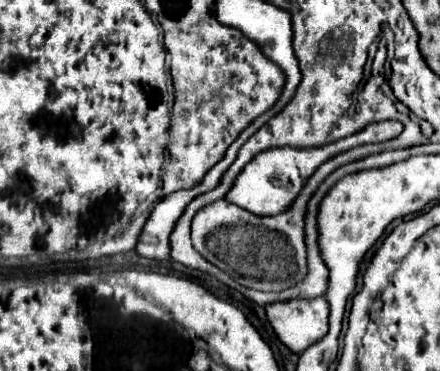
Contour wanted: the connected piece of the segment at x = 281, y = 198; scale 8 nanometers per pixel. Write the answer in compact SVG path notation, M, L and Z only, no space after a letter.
M387 120L387 122L375 122L375 124L369 124L367 128L363 128L361 132L353 134L353 136L347 136L343 140L337 140L337 142L331 142L327 146L321 146L321 148L309 148L309 150L299 150L299 148L271 148L271 150L265 150L261 154L257 154L245 168L243 172L237 176L233 188L229 190L229 194L225 196L229 202L257 214L257 216L277 216L285 210L291 208L291 204L295 202L295 198L299 196L299 192L303 190L303 186L307 184L309 176L323 164L327 162L329 158L345 152L345 150L351 150L355 146L361 146L361 144L375 144L375 142L387 142L391 138L395 138L397 134L401 134L403 130L403 124L397 122L397 120Z

